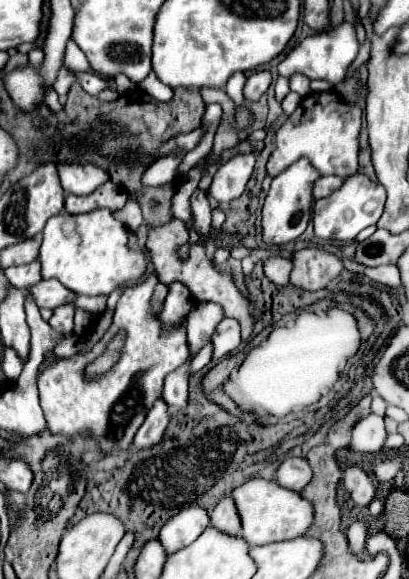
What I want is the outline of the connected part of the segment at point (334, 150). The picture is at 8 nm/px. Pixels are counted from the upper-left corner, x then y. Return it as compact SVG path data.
M313 92L299 102L291 116L283 122L275 136L275 150L267 162L269 176L277 176L299 156L311 160L311 164L323 174L351 176L357 172L357 150L359 150L359 130L361 130L361 108L353 108L343 102L343 98L329 92Z

